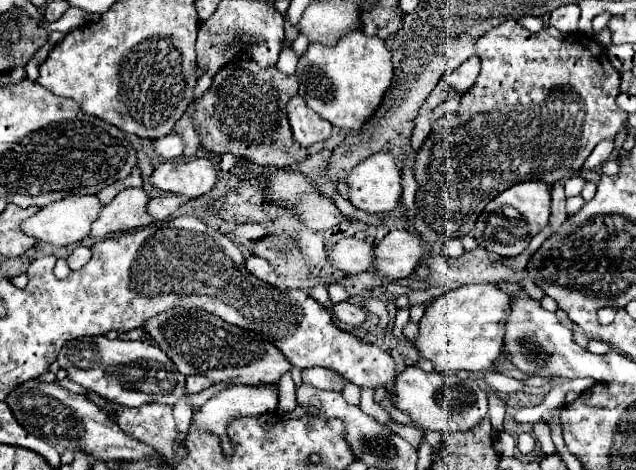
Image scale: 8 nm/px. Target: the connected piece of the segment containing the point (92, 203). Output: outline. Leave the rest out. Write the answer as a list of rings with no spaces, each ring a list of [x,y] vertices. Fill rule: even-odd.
[[[68,196],[68,198],[62,198],[58,202],[52,202],[48,206],[40,208],[34,216],[30,216],[28,220],[24,220],[20,224],[20,230],[24,234],[36,238],[38,242],[46,242],[46,244],[54,244],[54,246],[76,244],[90,234],[90,224],[98,218],[100,208],[102,208],[102,204],[96,196]]]

